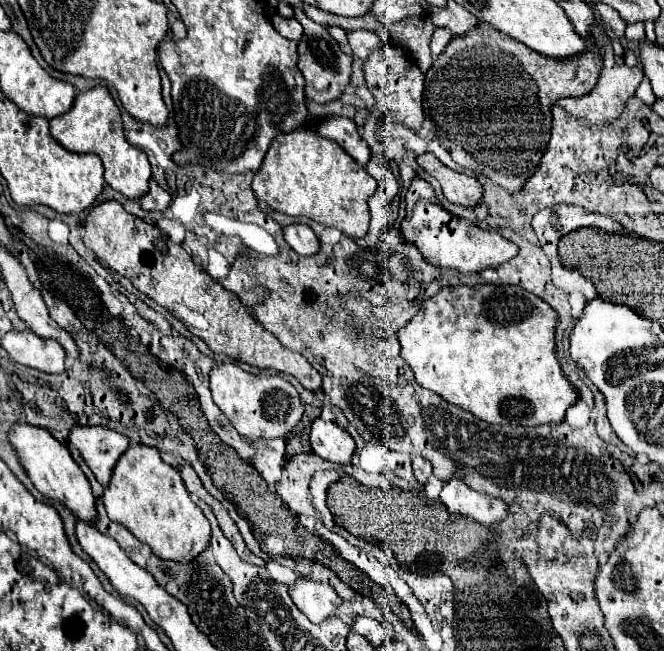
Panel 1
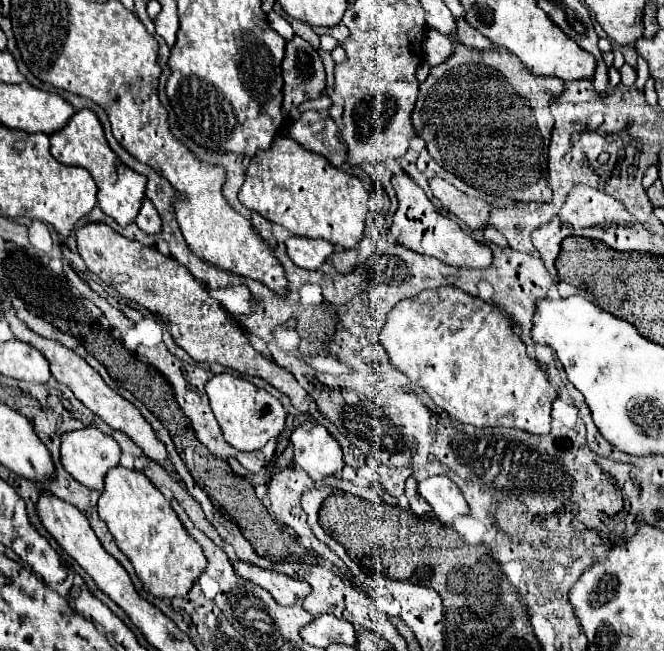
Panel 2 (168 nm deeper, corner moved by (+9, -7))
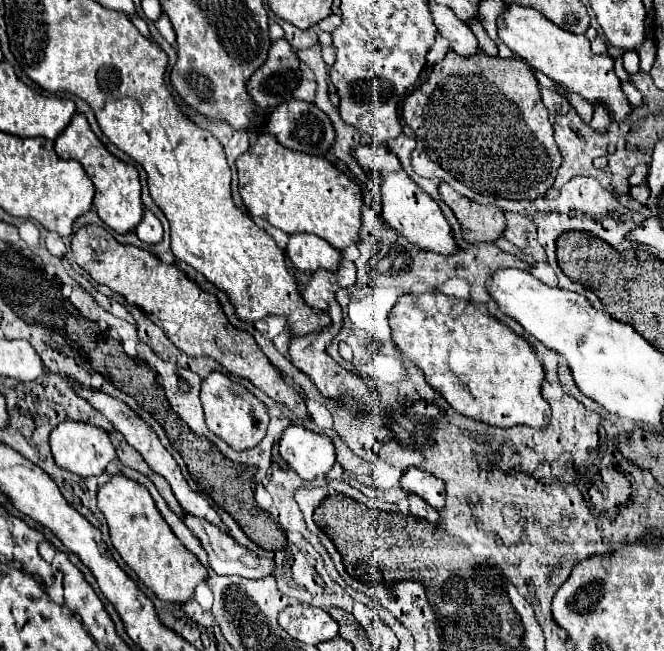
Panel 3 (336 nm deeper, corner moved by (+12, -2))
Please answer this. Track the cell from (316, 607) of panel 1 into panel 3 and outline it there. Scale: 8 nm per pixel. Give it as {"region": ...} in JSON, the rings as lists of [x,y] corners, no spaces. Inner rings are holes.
{"region":[[[184,512],[182,522],[192,530],[192,534],[200,540],[204,550],[208,552],[210,568],[216,574],[234,574],[242,578],[264,578],[272,574],[274,562],[268,558],[260,558],[252,554],[248,548],[236,544],[228,534],[210,526],[204,518]]]}

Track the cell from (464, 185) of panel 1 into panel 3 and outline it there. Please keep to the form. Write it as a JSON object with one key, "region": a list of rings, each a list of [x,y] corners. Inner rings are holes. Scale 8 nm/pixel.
{"region":[[[440,184],[440,194],[442,200],[452,208],[454,216],[458,218],[462,226],[462,234],[466,242],[476,244],[476,242],[496,242],[506,226],[504,212],[494,206],[494,204],[478,204],[472,202],[458,192],[454,192],[448,184]]]}

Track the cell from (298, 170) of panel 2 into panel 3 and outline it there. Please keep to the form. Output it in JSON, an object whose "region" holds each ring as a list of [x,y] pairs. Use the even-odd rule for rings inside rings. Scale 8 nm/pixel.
{"region":[[[262,132],[236,160],[236,168],[240,196],[252,218],[262,218],[286,234],[312,232],[338,250],[358,242],[362,216],[360,188],[326,158],[288,150],[272,134]]]}

